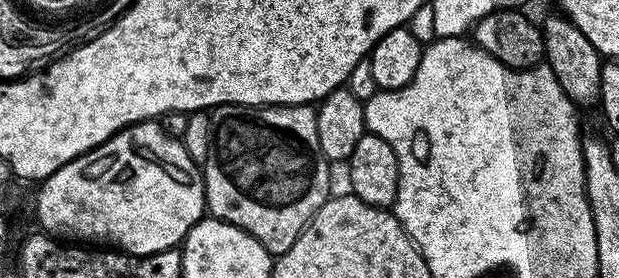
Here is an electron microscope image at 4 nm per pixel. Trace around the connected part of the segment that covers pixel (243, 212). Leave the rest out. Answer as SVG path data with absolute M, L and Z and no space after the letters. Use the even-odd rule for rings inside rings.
M227 103L223 107L216 108L212 112L211 122L213 125L213 144L209 150L209 156L205 158L203 164L203 174L205 176L205 205L208 214L214 219L221 219L225 223L235 225L243 229L251 237L255 237L269 250L270 255L276 257L287 253L291 245L303 233L303 229L311 221L311 217L330 198L329 191L329 167L330 160L325 158L319 145L319 129L317 128L317 113L309 105L262 105L260 107L242 107L239 103Z

